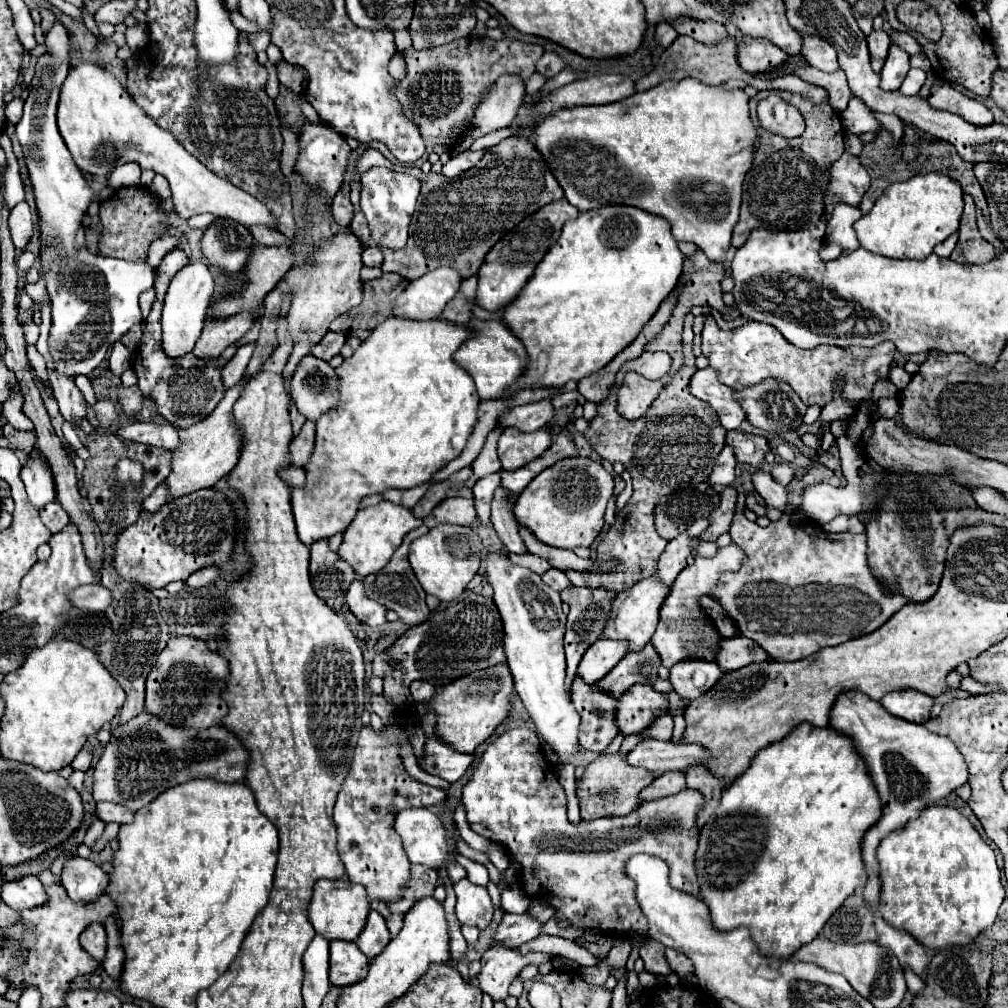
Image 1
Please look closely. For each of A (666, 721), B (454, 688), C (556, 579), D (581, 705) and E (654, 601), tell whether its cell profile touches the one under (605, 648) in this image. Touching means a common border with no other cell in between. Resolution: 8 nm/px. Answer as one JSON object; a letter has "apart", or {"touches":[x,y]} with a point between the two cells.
{"A":"apart","B":"apart","C":"apart","D":{"touches":[585,680]},"E":{"touches":[619,638]}}

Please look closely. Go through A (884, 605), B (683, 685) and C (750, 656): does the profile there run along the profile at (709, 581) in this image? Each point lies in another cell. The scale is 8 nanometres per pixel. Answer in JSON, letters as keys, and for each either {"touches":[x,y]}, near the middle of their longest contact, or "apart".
{"A":{"touches":[732,572]},"B":{"touches":[694,659]},"C":{"touches":[719,650]}}

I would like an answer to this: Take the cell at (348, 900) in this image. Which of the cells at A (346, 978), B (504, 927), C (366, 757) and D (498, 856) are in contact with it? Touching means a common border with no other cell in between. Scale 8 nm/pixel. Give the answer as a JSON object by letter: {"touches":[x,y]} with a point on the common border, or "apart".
{"A":{"touches":[342,939]},"B":"apart","C":{"touches":[362,886]},"D":"apart"}

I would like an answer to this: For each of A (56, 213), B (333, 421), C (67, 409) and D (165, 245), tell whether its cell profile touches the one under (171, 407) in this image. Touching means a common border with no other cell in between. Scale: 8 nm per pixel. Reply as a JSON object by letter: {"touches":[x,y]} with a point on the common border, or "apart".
{"A":{"touches":[155,277]},"B":"apart","C":"apart","D":{"touches":[166,254]}}

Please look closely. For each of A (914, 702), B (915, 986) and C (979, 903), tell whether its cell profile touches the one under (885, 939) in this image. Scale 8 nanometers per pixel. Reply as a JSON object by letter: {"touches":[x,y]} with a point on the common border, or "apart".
{"A":{"touches":[898,716]},"B":{"touches":[914,973]},"C":{"touches":[880,879]}}

